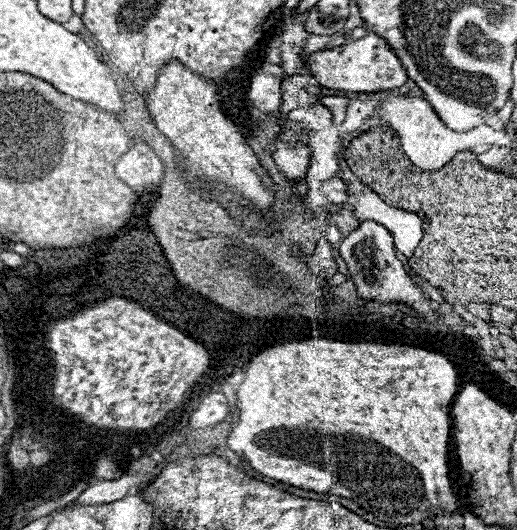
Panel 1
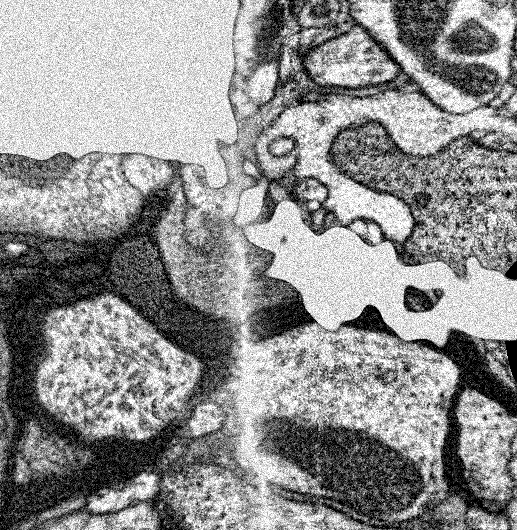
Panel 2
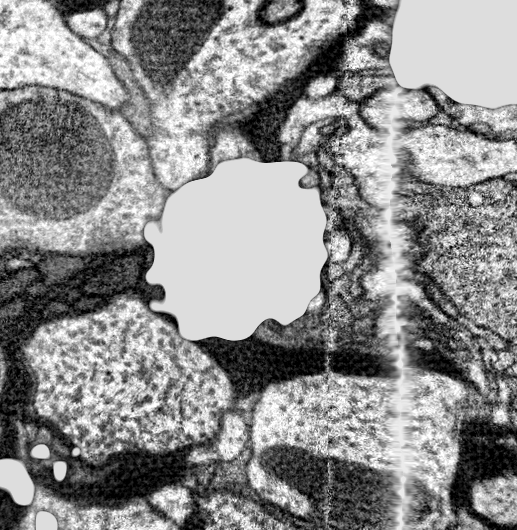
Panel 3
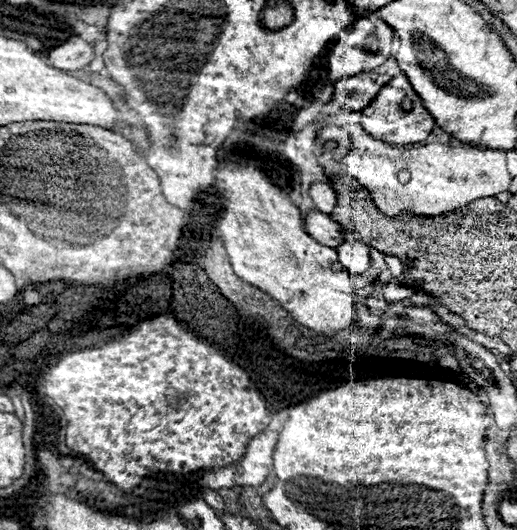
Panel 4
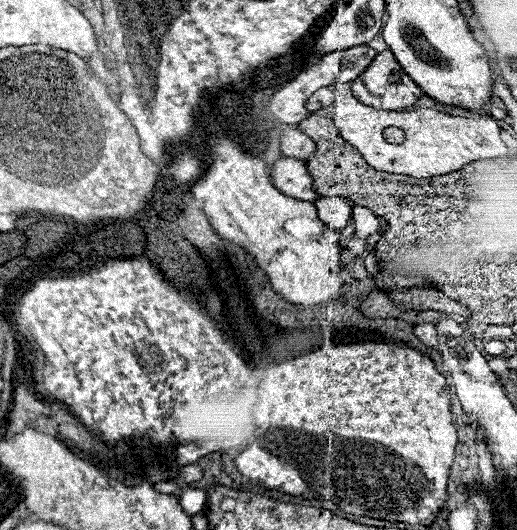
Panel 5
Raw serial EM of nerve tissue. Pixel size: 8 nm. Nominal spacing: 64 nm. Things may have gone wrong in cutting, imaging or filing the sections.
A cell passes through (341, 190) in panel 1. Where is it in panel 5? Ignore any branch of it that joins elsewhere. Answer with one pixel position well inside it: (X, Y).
(289, 174)

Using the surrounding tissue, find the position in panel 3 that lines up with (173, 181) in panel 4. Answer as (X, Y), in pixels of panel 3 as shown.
(168, 163)

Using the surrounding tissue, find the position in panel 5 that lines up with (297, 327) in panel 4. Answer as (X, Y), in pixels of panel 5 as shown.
(271, 293)

